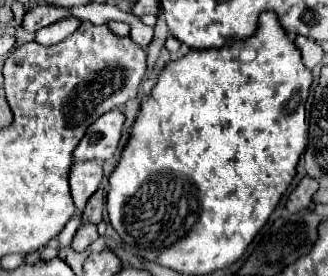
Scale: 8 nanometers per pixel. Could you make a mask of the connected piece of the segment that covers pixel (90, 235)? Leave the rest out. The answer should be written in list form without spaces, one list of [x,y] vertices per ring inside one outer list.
[[[83,225],[83,227],[75,233],[75,237],[73,237],[73,241],[71,241],[71,249],[73,249],[73,251],[85,251],[97,237],[99,237],[99,235],[97,235],[97,227],[95,227],[95,225]]]

